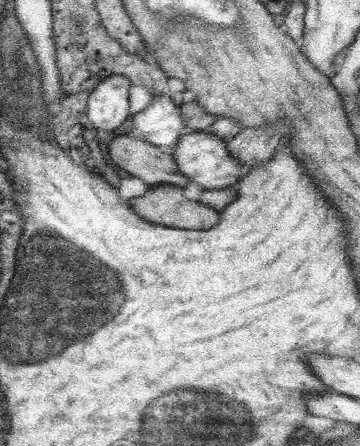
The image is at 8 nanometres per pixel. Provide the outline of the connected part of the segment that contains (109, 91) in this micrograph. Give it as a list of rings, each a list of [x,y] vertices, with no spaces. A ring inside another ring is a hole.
[[[121,75],[106,76],[86,98],[87,121],[97,132],[117,129],[129,116],[128,78]]]

